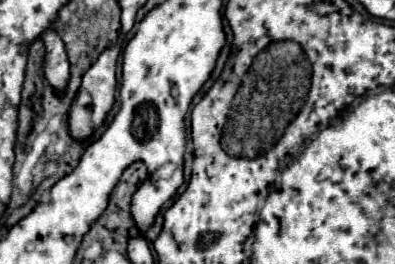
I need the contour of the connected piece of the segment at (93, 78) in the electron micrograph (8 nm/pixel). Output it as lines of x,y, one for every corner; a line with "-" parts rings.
117,43
103,51
96,63
82,77
80,89
92,95
92,115
96,127
102,125
102,121
106,119
108,111
115,103
116,65
120,50
121,46

